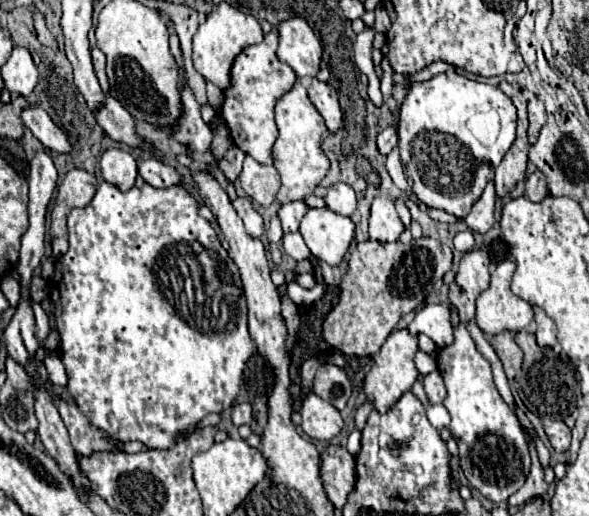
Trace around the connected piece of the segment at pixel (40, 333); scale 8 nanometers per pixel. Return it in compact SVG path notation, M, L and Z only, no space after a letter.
M32 302L32 309L35 317L35 338L39 340L39 344L49 336L49 318L47 314L42 309L40 304Z

